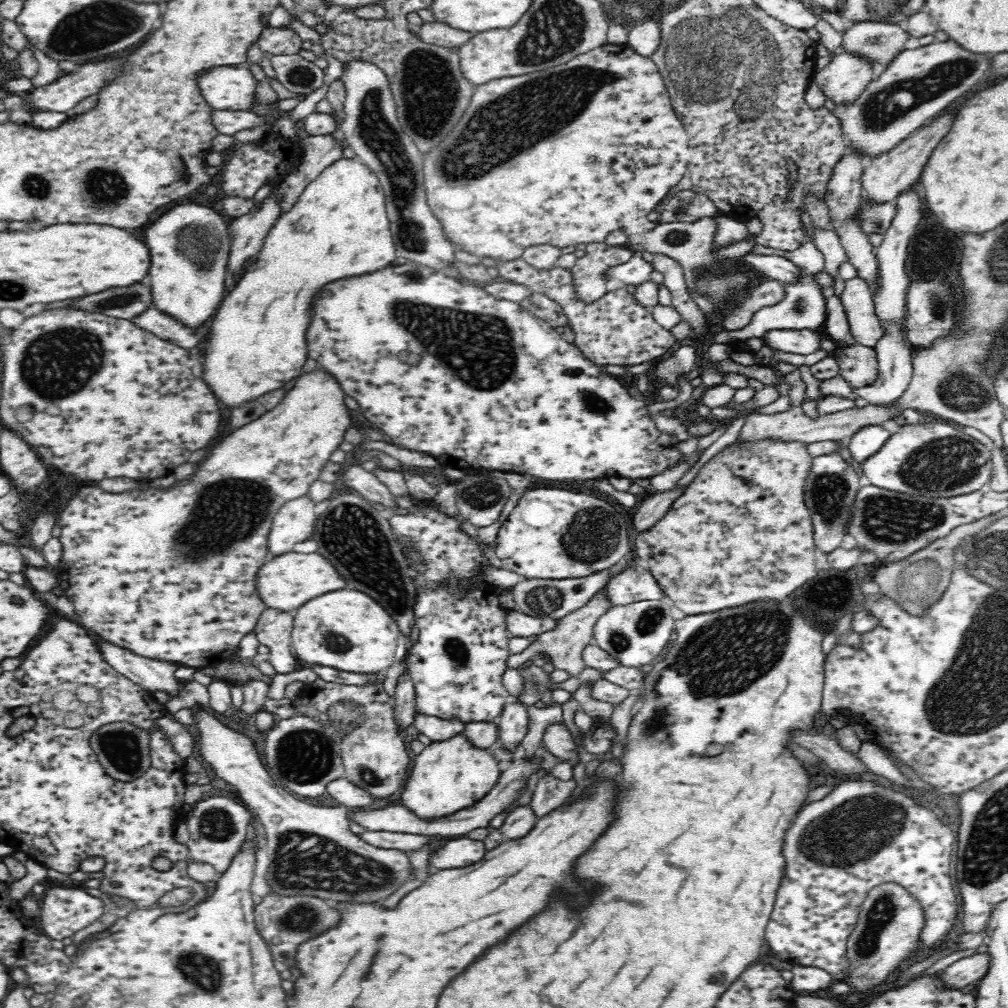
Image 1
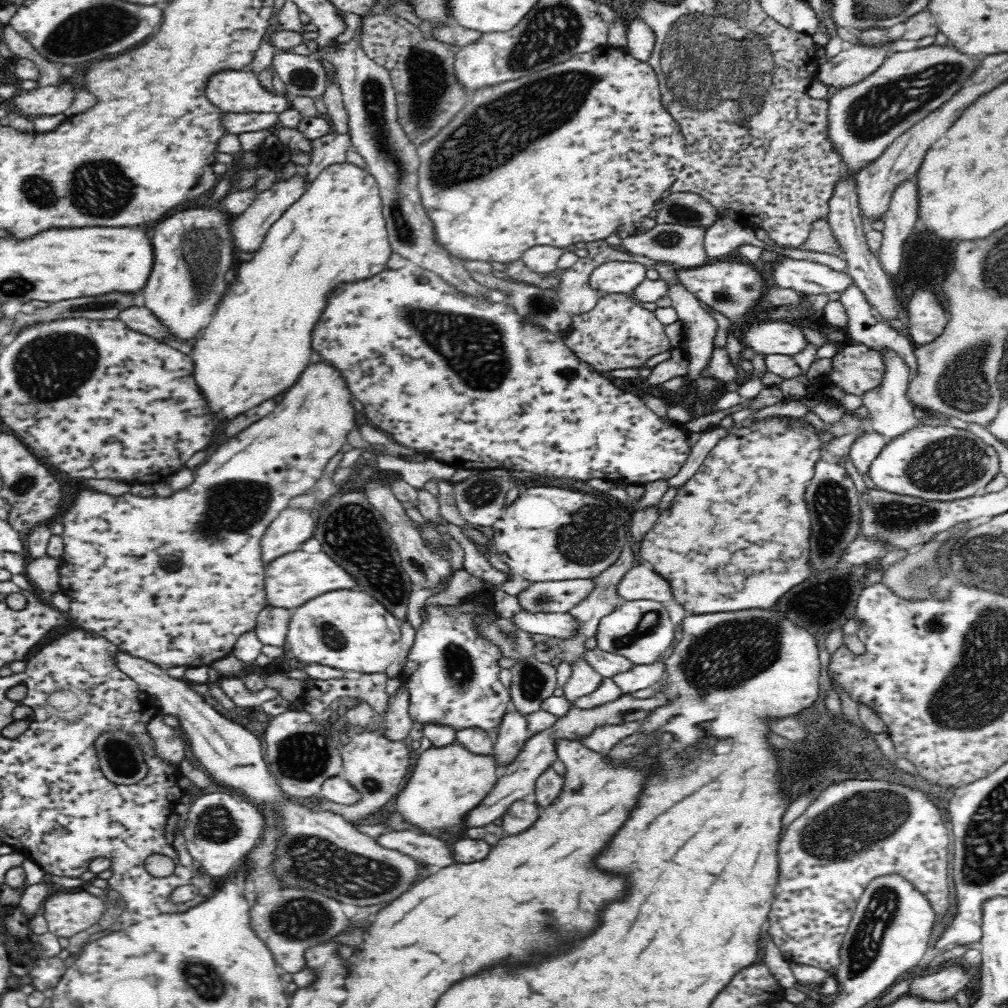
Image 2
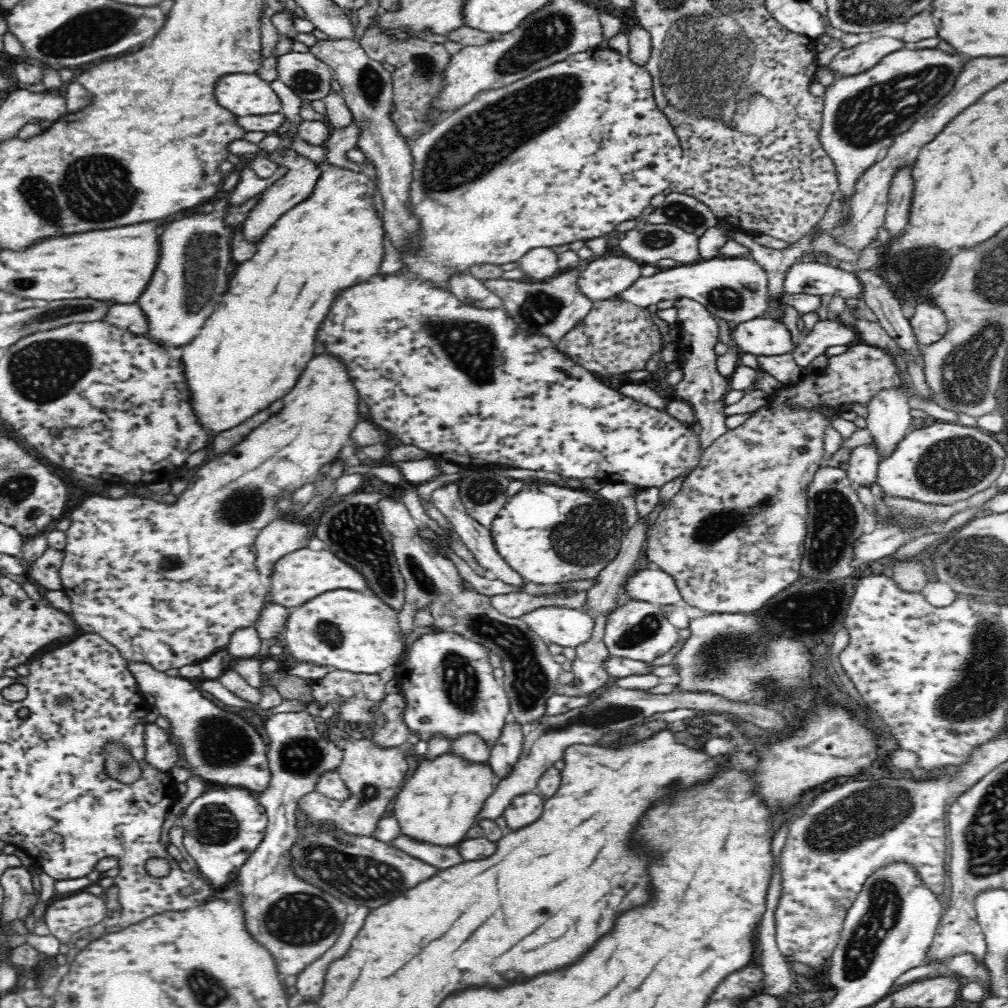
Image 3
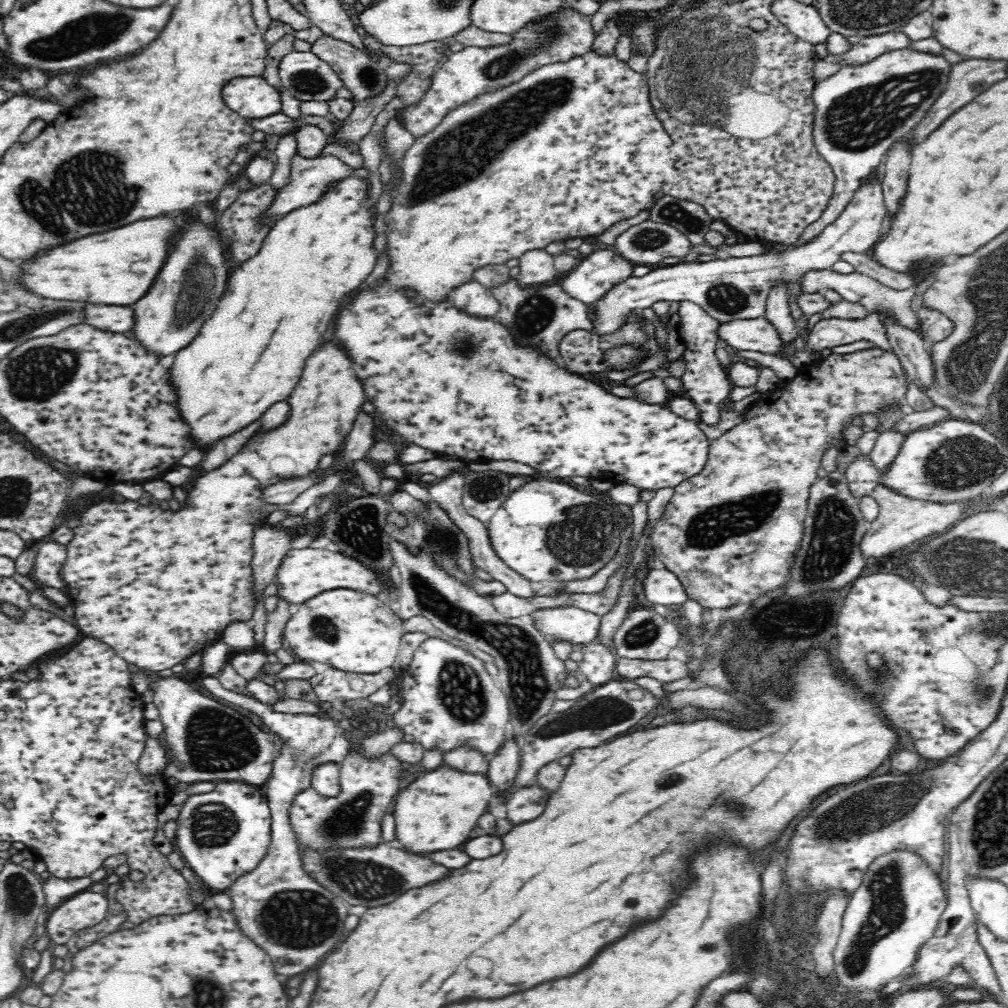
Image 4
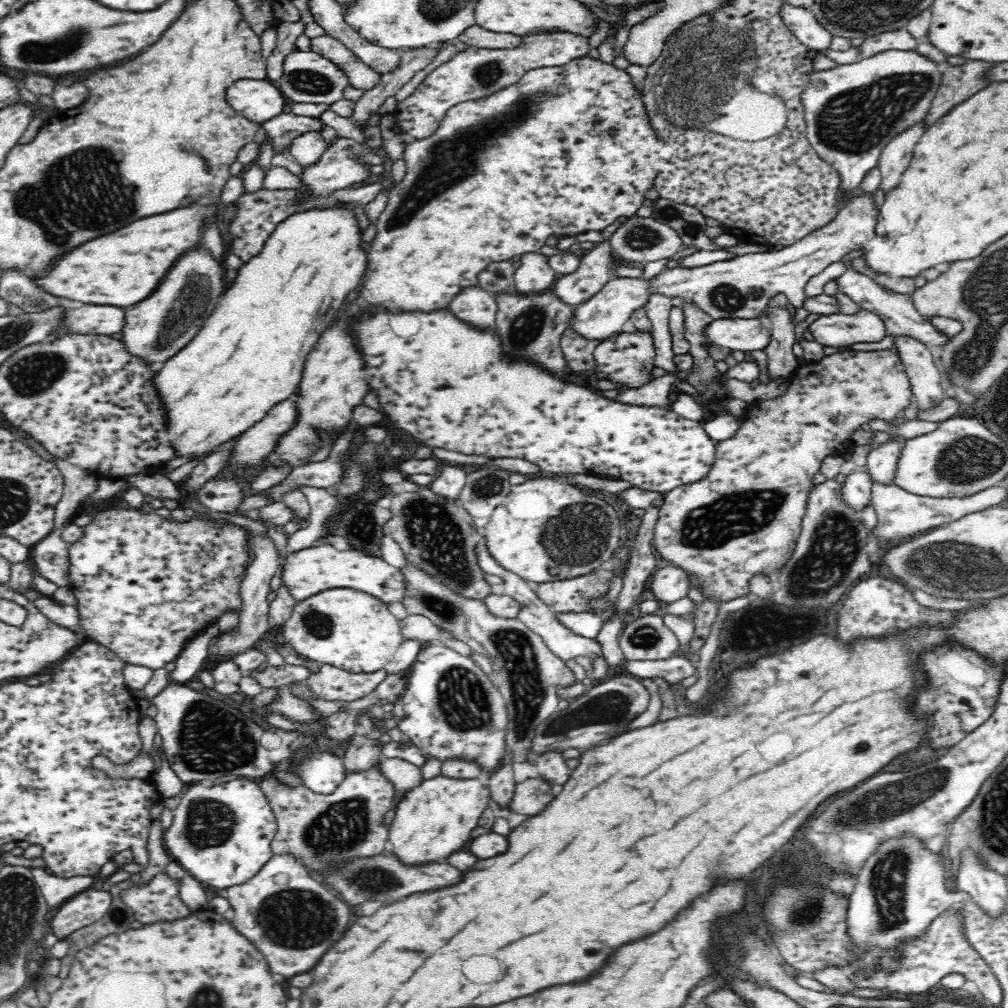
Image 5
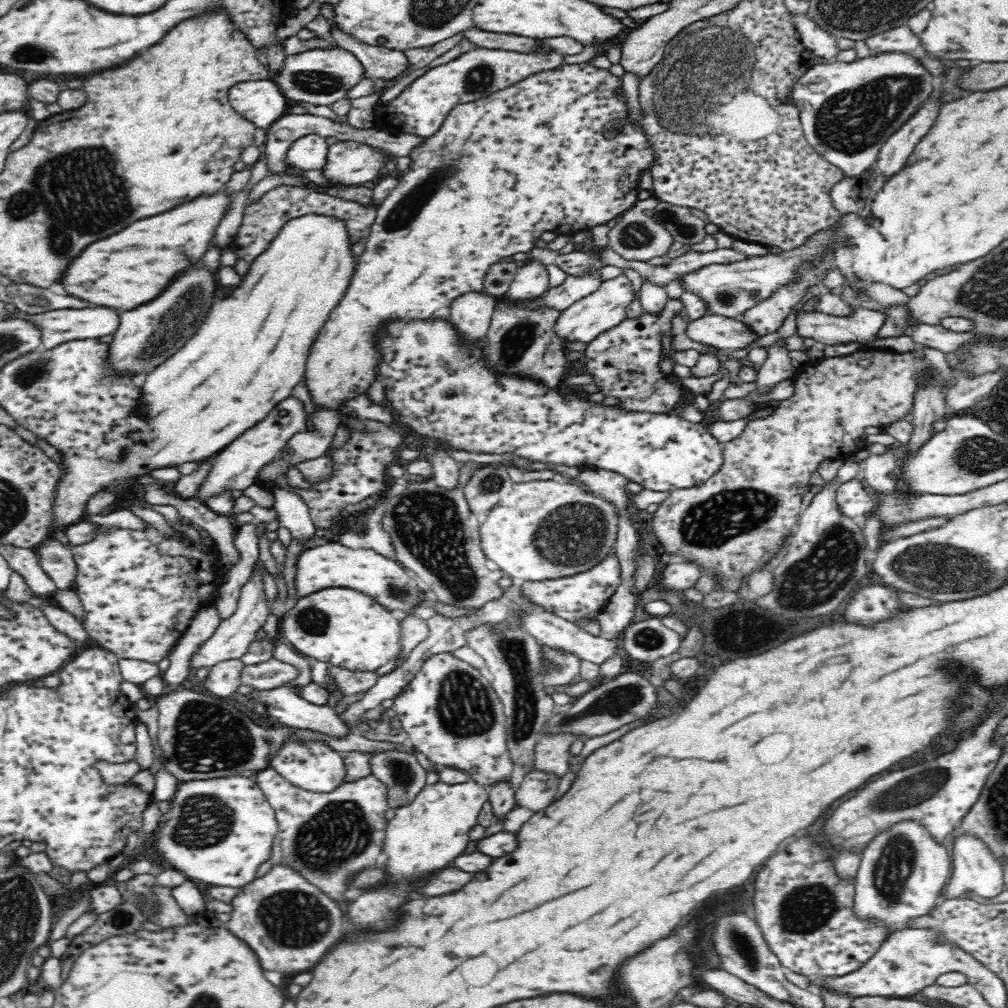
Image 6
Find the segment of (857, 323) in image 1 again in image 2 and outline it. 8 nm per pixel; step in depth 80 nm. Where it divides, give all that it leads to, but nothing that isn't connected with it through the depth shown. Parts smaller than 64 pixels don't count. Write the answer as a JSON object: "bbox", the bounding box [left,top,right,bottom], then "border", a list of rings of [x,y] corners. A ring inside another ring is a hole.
{"bbox":[839,282,916,377],"border":[[[853,282],[840,295],[839,301],[847,313],[847,328],[844,330],[851,342],[864,344],[873,349],[887,346],[895,350],[910,367],[910,377],[916,374],[916,345],[907,335],[900,334],[889,324],[876,319],[876,310],[868,302],[860,287]]]}

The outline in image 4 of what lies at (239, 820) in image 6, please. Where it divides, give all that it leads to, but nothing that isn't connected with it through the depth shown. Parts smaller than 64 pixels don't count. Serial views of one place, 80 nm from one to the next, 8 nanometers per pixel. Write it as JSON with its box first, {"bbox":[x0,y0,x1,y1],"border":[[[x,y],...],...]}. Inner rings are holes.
{"bbox":[174,781,271,891],"border":[[[220,781],[216,782],[213,792],[192,795],[185,800],[184,807],[175,820],[178,831],[174,848],[206,886],[227,891],[236,878],[256,867],[265,856],[266,848],[270,844],[271,818],[268,803],[264,799],[263,788],[243,782]]]}

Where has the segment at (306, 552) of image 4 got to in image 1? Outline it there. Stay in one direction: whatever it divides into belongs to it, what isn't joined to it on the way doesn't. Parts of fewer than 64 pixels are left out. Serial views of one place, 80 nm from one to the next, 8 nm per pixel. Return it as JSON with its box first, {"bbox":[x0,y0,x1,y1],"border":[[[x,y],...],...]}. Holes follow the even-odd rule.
{"bbox":[256,552,346,612],"border":[[[287,552],[269,558],[256,572],[256,593],[262,599],[267,608],[294,612],[309,600],[344,588],[346,582],[336,570],[330,566],[328,560],[324,560],[320,554]]]}

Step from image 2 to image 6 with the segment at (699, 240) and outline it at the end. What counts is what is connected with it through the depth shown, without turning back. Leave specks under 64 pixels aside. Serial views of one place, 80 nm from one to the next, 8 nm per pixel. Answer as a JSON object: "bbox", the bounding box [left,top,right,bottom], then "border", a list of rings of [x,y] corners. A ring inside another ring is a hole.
{"bbox":[608,207,676,262],"border":[[[632,207],[610,229],[608,248],[626,260],[647,262],[668,255],[676,241],[652,216]]]}

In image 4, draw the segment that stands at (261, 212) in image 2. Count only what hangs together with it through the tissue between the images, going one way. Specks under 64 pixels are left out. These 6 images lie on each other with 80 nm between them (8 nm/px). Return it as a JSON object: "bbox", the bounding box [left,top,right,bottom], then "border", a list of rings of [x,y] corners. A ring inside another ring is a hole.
{"bbox":[258,154,352,226],"border":[[[294,154],[292,162],[290,162],[290,180],[288,184],[284,184],[282,188],[276,188],[276,194],[272,198],[272,202],[266,206],[266,210],[258,216],[260,225],[272,226],[278,219],[282,218],[288,212],[306,204],[312,204],[314,200],[318,200],[318,196],[328,188],[330,182],[342,180],[344,176],[352,176],[352,167],[340,161],[338,157],[330,155],[314,158],[306,158],[301,154]]]}

